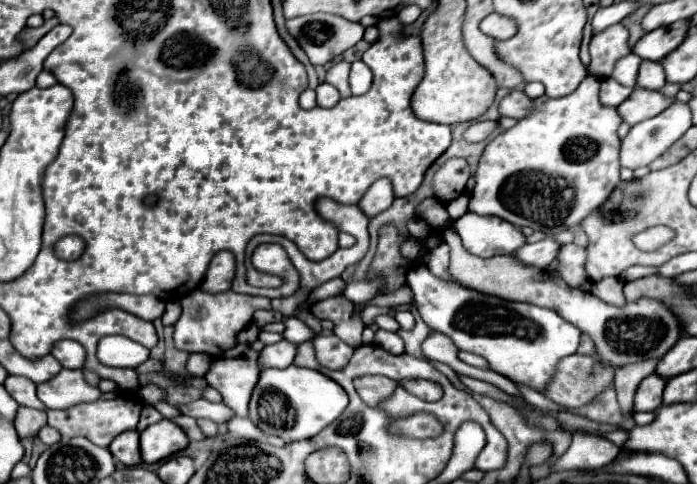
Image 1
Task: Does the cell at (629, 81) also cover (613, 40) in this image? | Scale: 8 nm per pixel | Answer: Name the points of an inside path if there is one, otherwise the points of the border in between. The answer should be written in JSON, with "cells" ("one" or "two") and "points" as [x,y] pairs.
{"cells":"two","points":[[611,78],[616,62],[619,61],[620,58],[626,57],[628,54],[631,54],[632,52]]}

